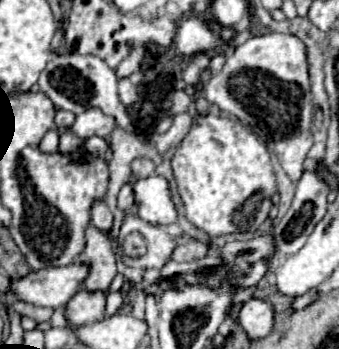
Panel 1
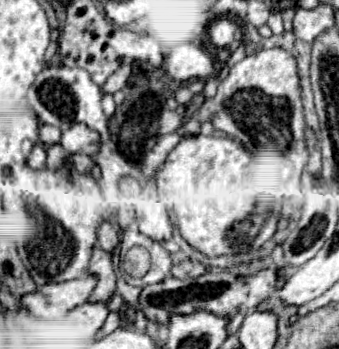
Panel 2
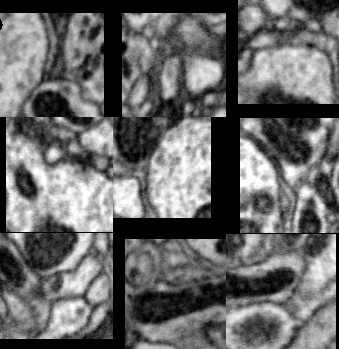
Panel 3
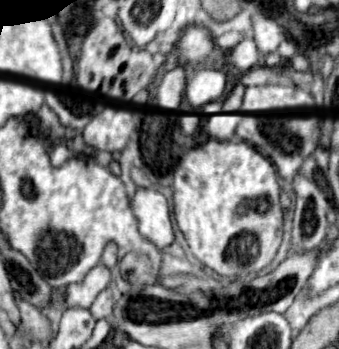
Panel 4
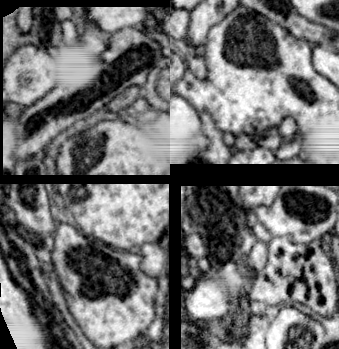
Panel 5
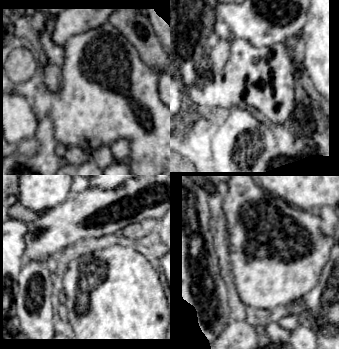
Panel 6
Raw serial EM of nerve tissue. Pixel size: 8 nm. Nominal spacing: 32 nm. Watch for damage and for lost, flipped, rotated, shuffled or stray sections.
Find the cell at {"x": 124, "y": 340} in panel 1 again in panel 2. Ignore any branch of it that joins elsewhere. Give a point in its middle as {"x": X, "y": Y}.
{"x": 126, "y": 348}

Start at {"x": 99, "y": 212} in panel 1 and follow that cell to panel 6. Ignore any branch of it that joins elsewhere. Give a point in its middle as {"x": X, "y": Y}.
{"x": 52, "y": 74}

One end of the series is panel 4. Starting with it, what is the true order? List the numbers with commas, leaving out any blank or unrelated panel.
4, 3, 5, 6, 2, 1

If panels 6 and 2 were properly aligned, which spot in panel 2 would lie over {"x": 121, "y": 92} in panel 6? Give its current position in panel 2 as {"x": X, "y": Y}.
{"x": 39, "y": 211}

